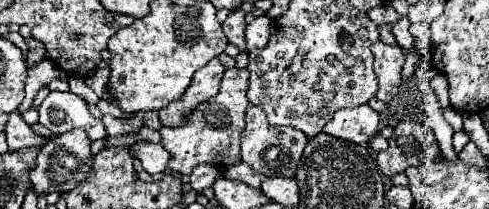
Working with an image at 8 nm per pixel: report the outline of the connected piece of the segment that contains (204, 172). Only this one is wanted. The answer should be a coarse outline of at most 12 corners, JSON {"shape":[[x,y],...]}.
{"shape":[[199,165],[189,175],[191,187],[201,193],[219,177],[215,165]]}

